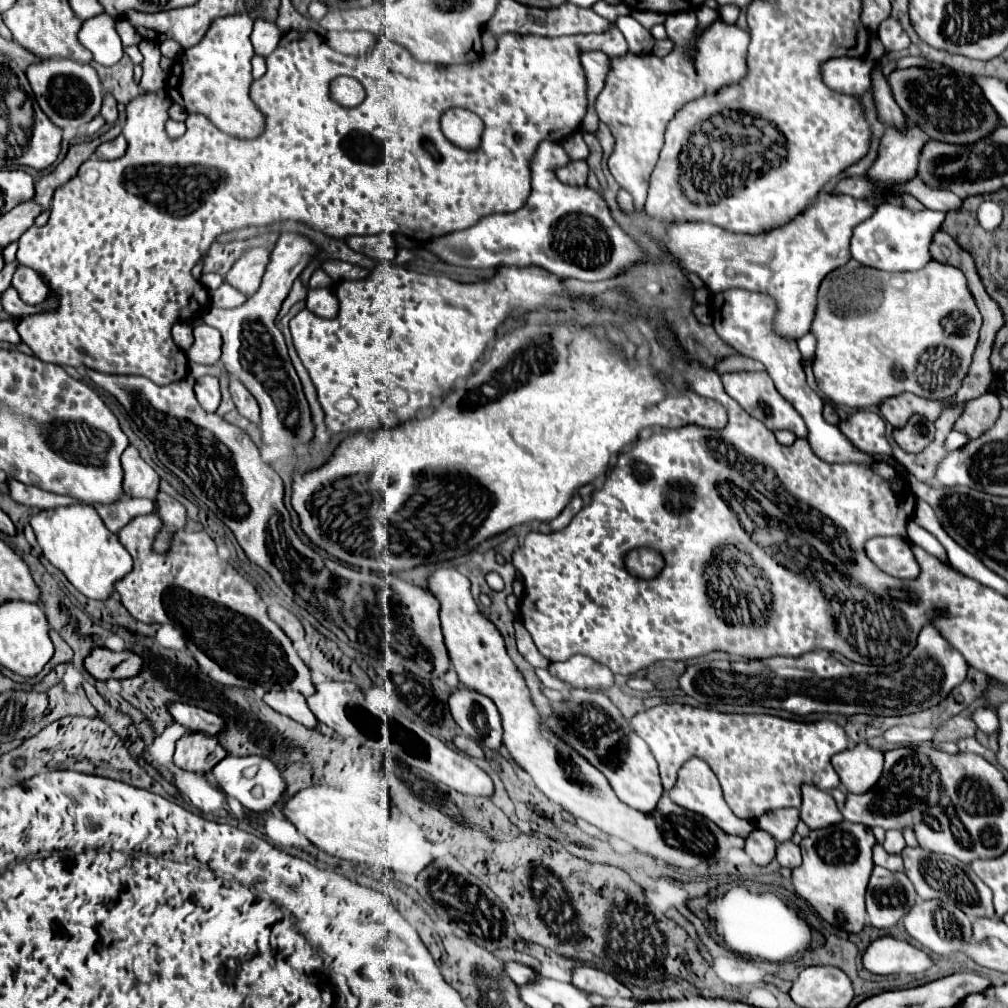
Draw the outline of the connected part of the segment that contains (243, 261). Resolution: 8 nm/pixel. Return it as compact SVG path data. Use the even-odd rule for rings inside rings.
M267 247L247 249L231 267L231 271L225 275L225 281L233 283L233 287L245 291L247 295L253 295L261 283L269 257L271 257L271 251Z

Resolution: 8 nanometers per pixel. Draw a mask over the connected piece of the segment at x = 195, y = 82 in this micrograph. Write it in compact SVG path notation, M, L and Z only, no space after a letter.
M227 15L215 19L201 43L185 49L179 63L173 63L165 87L171 101L185 107L187 113L201 113L215 127L239 139L255 139L265 131L265 115L249 97L249 87L253 83L253 47L249 35L251 19L247 15Z

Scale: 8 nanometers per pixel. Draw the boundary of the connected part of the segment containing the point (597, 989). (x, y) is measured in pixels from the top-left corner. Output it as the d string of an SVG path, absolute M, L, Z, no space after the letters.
M577 965L573 969L573 985L585 993L595 993L605 999L631 999L631 991L623 983L619 983L613 975L603 973L593 965Z

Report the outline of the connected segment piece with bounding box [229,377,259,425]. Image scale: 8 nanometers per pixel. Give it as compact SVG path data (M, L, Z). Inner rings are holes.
M233 377L231 383L229 383L229 391L231 391L231 397L233 397L237 411L243 417L247 417L251 423L259 425L259 405L257 405L255 397L245 389L245 385L239 379Z

